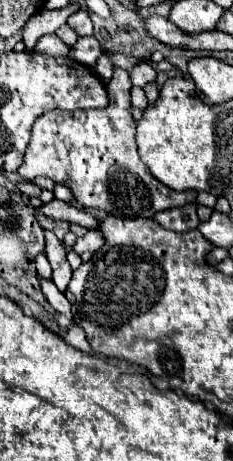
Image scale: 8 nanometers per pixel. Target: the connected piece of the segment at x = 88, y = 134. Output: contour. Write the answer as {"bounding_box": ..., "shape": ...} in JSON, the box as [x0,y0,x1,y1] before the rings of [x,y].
{"bounding_box":[18,70,196,220],"shape":[[[114,70],[108,90],[108,108],[102,110],[52,110],[42,114],[34,126],[30,144],[24,152],[18,174],[24,180],[36,176],[48,176],[56,184],[68,184],[74,200],[82,208],[100,208],[122,220],[128,218],[152,218],[160,210],[194,204],[196,190],[176,192],[160,184],[144,168],[136,152],[136,122],[132,118],[130,102],[132,82],[126,70]]]}

